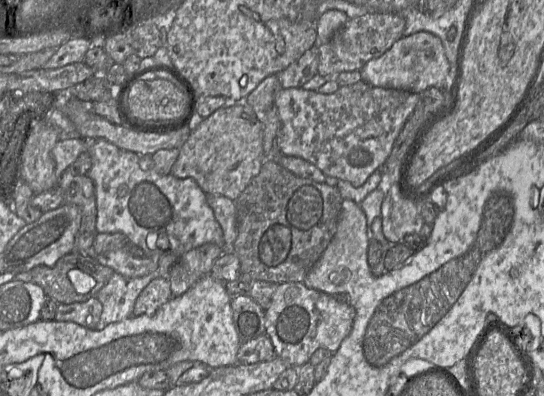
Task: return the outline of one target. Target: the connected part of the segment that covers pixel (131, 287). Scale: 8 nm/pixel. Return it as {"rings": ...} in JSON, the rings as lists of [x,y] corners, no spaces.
{"rings":[[[114,272],[95,295],[102,304],[100,321],[95,329],[102,330],[109,324],[130,317],[139,294],[153,278],[158,276],[160,275],[153,273],[141,277],[126,277]]]}

